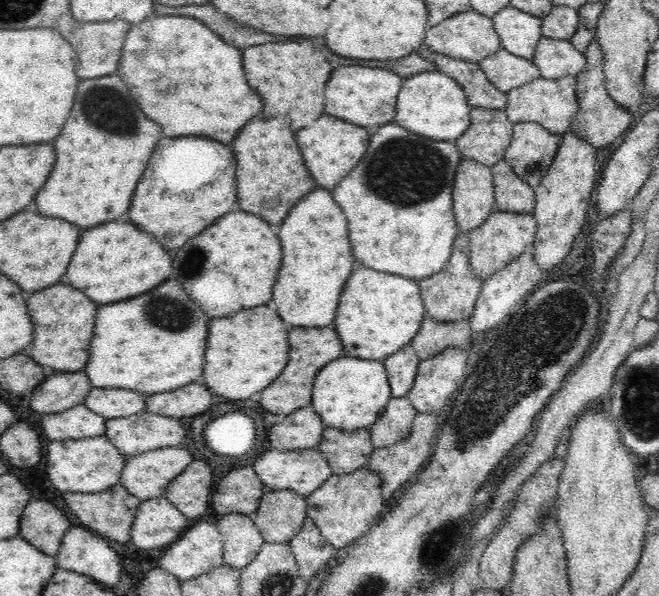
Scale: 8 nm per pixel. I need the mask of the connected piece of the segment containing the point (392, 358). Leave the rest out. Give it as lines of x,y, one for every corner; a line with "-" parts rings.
410,345
404,346
398,353
387,356
382,360
388,373
390,390
394,398
407,396
408,390
412,390
416,370
421,358

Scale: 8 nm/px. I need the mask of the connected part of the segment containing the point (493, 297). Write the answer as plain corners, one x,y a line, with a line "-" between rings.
529,249
524,254
520,254
516,260
512,260
508,266
504,266
502,270
494,272
490,278
482,281
480,288
480,296
476,298
474,304
474,314
468,318
468,322
474,334
486,332
490,328
496,328
508,314
525,302
532,293
538,280
542,278
544,270
536,264
532,250

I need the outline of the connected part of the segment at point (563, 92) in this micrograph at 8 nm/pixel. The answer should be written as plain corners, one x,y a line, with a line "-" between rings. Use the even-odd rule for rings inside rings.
566,76
565,78
558,79
541,77
506,93
508,101
504,112
510,119
510,122
537,122
552,134
564,133
570,128
579,110
576,88
576,77

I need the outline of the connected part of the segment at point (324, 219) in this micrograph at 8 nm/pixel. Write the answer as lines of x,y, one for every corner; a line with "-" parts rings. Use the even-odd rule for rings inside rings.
319,187
304,196
288,214
278,232
282,238
282,268
274,284
272,300
276,312
292,327
333,326
344,282
358,266
348,236
348,220
332,194

